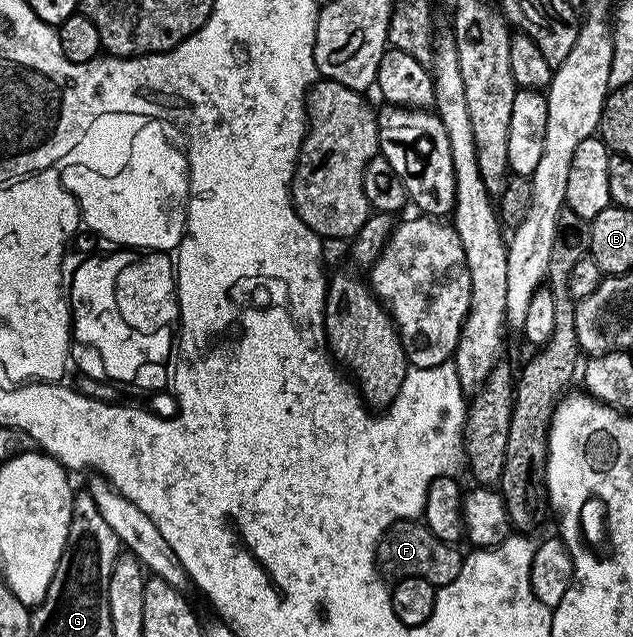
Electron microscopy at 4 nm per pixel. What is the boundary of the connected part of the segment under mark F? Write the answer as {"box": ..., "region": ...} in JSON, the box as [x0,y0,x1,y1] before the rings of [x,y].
{"box":[376,519,463,587],"region":[[[415,519],[397,521],[391,529],[386,530],[386,534],[378,541],[376,560],[379,574],[387,578],[419,577],[428,579],[428,583],[435,587],[441,587],[463,576],[462,557],[458,551],[455,546],[444,543],[444,539],[436,539],[436,535],[432,535],[432,531],[428,531],[421,520]]]}

